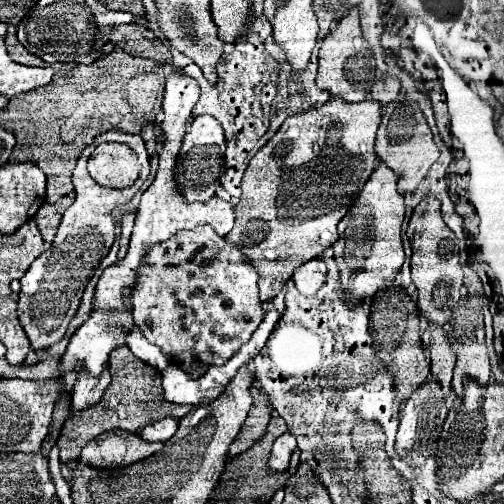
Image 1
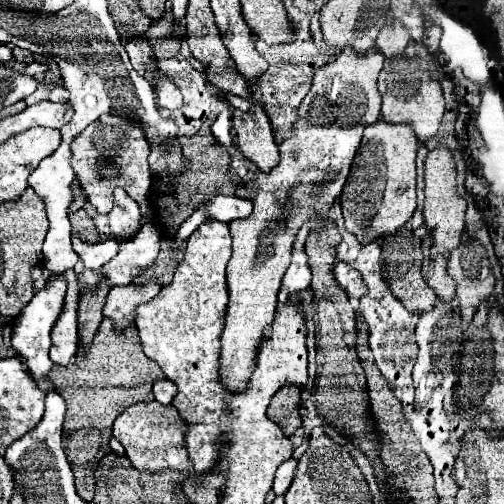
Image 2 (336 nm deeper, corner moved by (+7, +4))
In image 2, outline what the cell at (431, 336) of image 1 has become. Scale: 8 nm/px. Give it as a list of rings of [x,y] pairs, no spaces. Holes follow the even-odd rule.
[[[425,236],[421,246],[423,246],[423,254],[425,254],[421,274],[427,282],[427,286],[437,294],[439,302],[451,302],[455,298],[455,286],[453,286],[453,280],[447,276],[447,270],[445,270],[447,268],[447,258],[443,254],[437,256],[437,258],[429,256],[431,236]]]

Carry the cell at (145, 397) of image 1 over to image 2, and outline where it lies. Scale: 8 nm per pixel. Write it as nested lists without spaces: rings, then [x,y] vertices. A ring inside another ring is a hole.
[[[103,320],[91,348],[85,354],[79,354],[69,366],[55,366],[49,378],[53,378],[57,392],[67,402],[63,448],[75,472],[77,494],[89,502],[95,490],[93,470],[97,468],[95,464],[101,460],[101,456],[109,452],[109,446],[105,446],[105,442],[111,438],[111,426],[117,414],[131,404],[153,400],[151,386],[157,378],[163,378],[163,372],[151,358],[143,354],[135,326],[129,326],[125,334],[113,334],[111,322]]]

